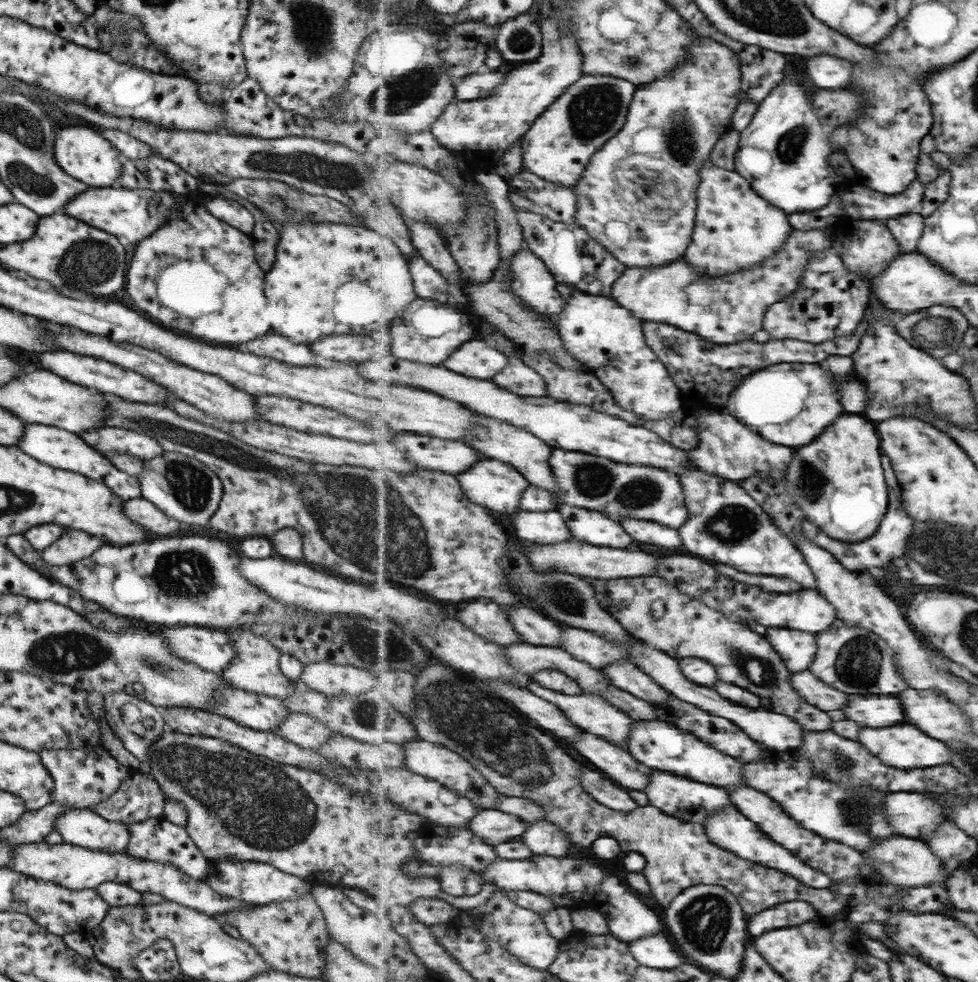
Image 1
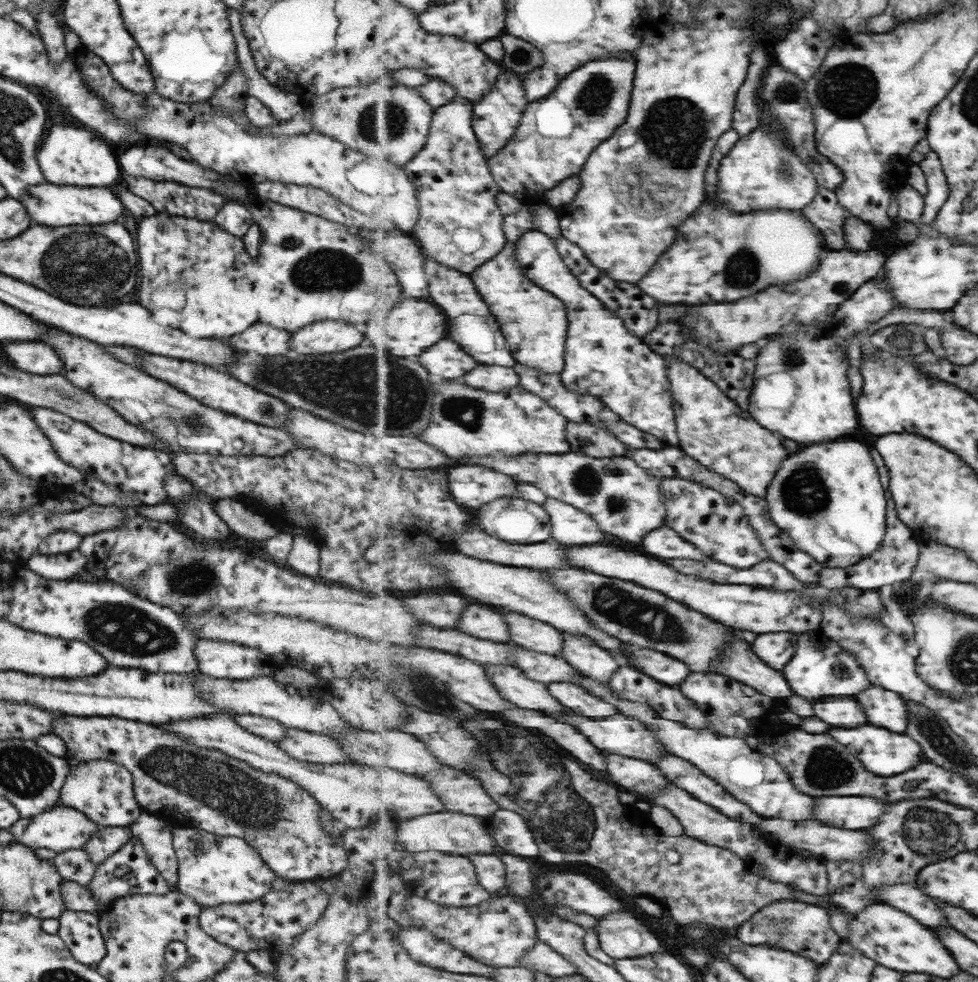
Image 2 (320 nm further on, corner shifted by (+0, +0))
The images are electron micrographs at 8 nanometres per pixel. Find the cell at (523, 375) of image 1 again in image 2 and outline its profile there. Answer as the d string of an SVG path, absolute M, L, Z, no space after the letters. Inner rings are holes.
M479 366L469 376L465 376L461 382L471 384L480 390L499 392L499 390L511 390L519 386L519 374L513 368L503 366Z

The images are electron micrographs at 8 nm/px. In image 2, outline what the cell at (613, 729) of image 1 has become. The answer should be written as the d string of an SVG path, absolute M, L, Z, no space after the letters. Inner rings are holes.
M484 665L484 669L500 695L517 707L547 712L555 718L565 712L565 706L561 706L557 698L549 694L545 684L533 680L520 668L513 665Z

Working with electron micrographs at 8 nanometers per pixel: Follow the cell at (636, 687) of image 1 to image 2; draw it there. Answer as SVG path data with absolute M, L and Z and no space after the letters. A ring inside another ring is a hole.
M563 632L564 651L560 654L586 677L609 682L619 664L606 648L599 648L593 638L582 634Z

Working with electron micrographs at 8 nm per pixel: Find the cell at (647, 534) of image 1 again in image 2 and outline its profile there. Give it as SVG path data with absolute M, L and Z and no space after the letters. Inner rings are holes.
M665 524L661 528L651 532L645 540L645 550L653 556L659 556L659 558L693 558L693 560L713 560L697 550L691 542L683 540L676 530Z

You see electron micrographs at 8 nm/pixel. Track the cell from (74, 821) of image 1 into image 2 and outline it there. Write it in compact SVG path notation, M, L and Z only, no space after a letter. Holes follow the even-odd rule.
M55 805L47 811L30 816L29 818L19 817L9 828L14 842L29 848L46 848L56 854L64 850L81 849L92 837L92 834L101 826L90 821L82 812L71 807Z

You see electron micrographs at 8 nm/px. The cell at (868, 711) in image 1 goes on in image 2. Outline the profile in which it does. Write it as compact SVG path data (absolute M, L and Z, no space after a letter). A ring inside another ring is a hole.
M837 696L815 704L815 714L837 728L855 728L867 724L861 704L853 696Z

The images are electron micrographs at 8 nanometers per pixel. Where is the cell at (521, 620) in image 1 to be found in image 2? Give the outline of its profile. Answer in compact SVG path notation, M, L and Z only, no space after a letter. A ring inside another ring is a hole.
M473 603L462 612L456 629L481 639L508 643L511 633L503 613L495 606Z

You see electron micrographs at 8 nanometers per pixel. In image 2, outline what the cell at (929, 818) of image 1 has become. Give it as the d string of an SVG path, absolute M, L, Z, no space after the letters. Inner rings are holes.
M822 796L817 798L814 814L827 826L865 830L880 823L885 804L863 796Z

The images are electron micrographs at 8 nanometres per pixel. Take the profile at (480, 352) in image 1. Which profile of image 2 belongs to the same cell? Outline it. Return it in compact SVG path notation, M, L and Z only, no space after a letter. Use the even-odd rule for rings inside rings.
M440 340L437 348L429 348L425 356L421 356L421 364L429 368L429 374L441 378L461 378L479 364L469 356L457 342L453 340Z

